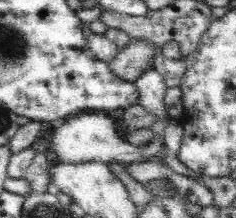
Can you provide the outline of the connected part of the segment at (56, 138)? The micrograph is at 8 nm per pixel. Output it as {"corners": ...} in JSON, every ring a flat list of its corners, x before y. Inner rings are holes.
{"corners":[[82,111,74,116,68,118,64,123,56,128,52,128,52,144,54,145,54,152,52,157,57,157,62,162,90,162,92,160,99,160,100,162,120,162,120,164,130,164,135,162,148,162,154,161,154,163,160,163,160,165,168,164,165,162,163,150,166,146,164,142,164,128,166,123,162,120,155,121,150,130,153,132,153,138,146,146,137,146,131,144,124,138,120,139,118,133,114,129,114,122,110,117,105,115,102,111]]}

